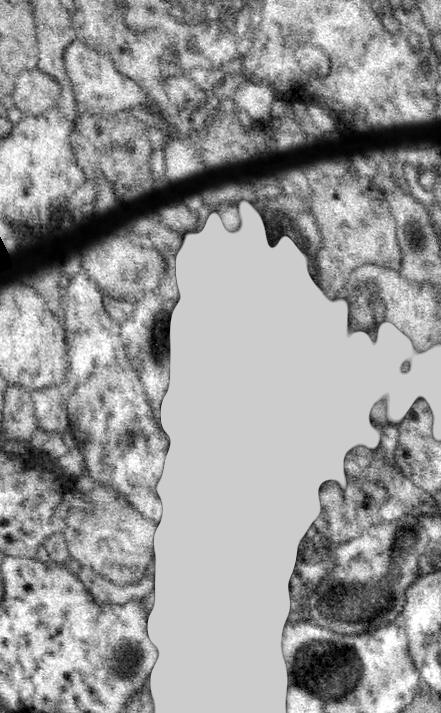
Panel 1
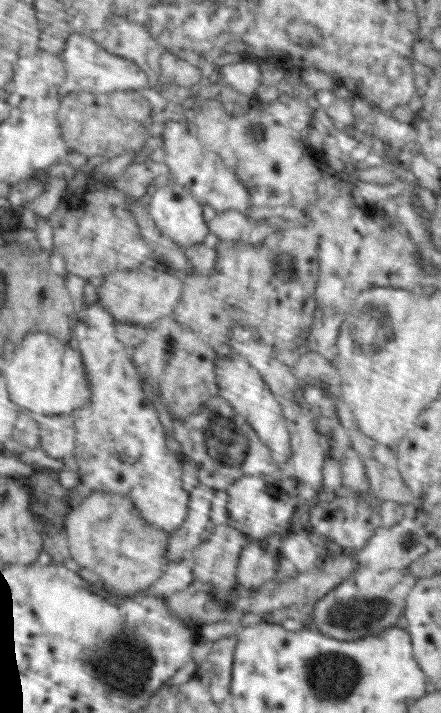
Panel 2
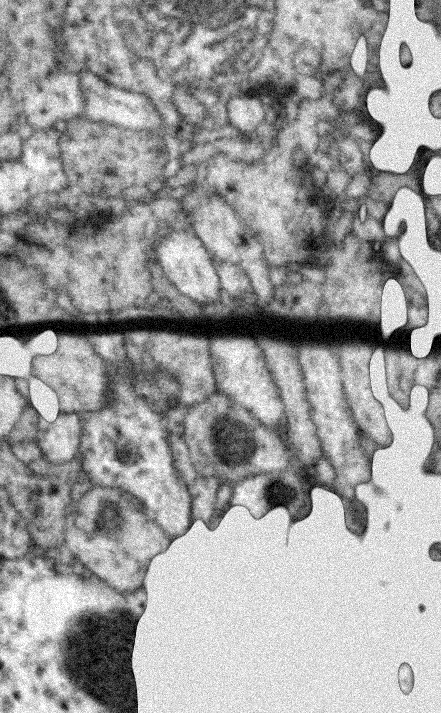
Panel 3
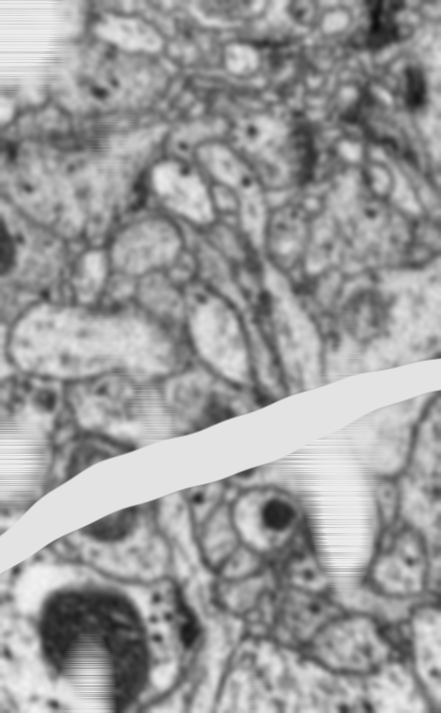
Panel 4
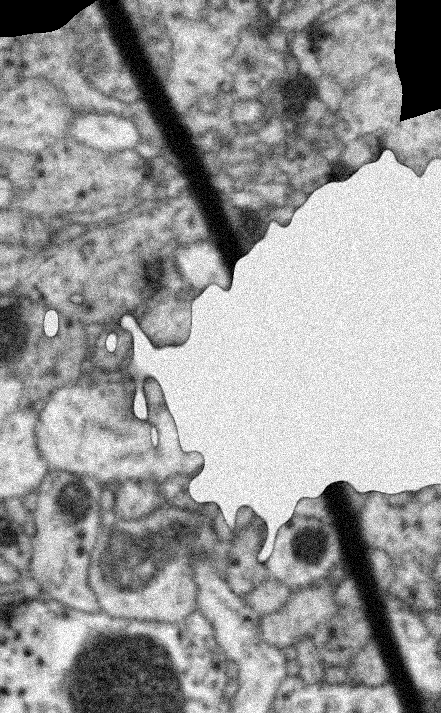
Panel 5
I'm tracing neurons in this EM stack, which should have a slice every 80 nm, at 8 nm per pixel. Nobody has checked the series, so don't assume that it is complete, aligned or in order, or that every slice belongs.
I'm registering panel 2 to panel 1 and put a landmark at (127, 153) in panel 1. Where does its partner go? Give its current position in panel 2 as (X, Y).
(119, 126)

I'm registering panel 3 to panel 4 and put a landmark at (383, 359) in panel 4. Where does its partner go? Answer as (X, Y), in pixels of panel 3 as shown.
(398, 361)

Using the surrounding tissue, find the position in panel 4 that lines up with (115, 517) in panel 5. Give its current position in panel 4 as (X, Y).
(83, 422)

